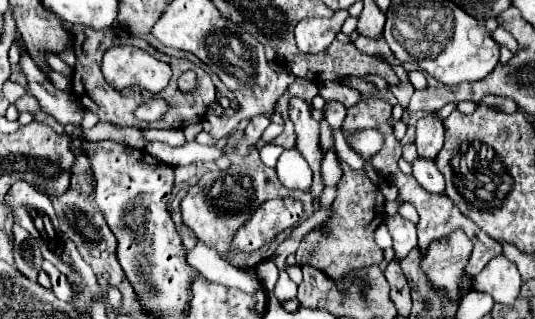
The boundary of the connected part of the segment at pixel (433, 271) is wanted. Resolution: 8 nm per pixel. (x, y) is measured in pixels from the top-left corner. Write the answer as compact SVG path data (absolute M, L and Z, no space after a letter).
M462 230L448 236L448 240L434 242L424 260L422 268L428 274L430 282L444 288L450 300L458 300L458 286L460 276L464 274L464 266L468 262L472 244Z

